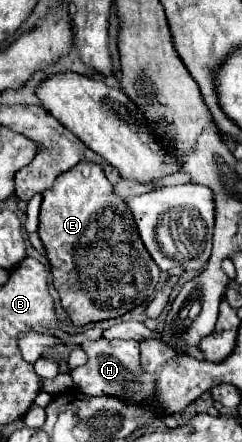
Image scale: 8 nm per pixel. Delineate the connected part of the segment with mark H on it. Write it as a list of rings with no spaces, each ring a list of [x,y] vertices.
[[[83,341],[81,347],[87,351],[87,363],[77,367],[71,377],[79,391],[85,395],[119,395],[119,399],[129,399],[135,403],[149,403],[153,397],[155,379],[141,371],[139,343],[137,341]]]

